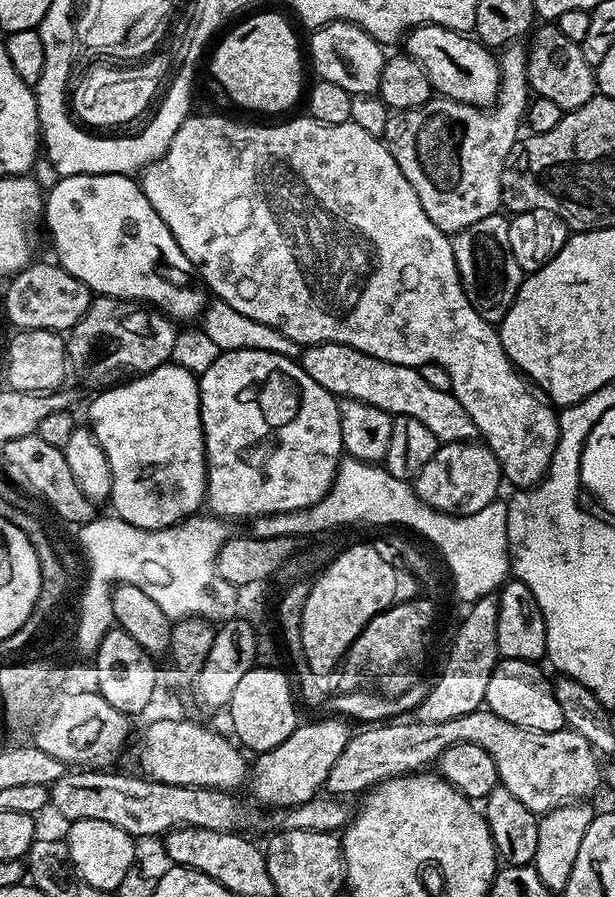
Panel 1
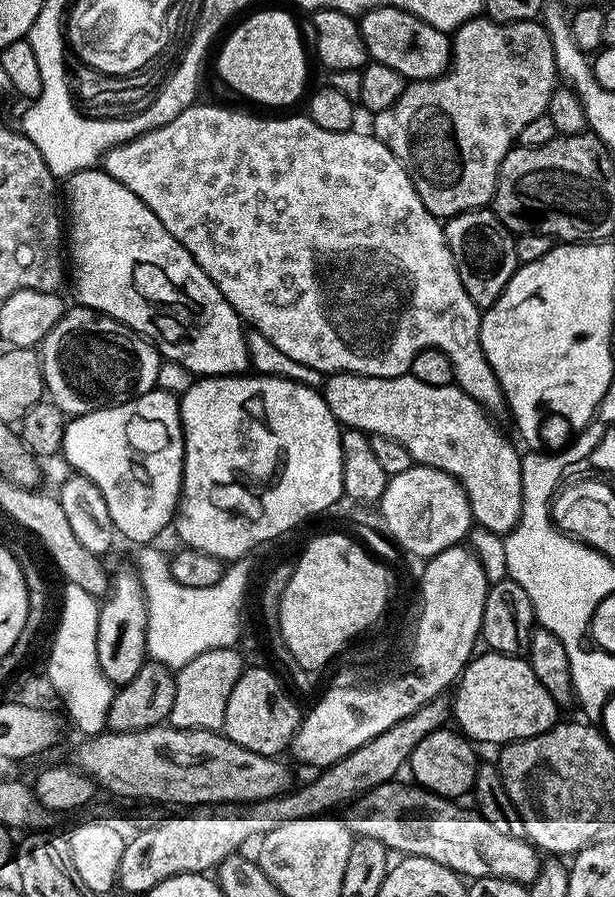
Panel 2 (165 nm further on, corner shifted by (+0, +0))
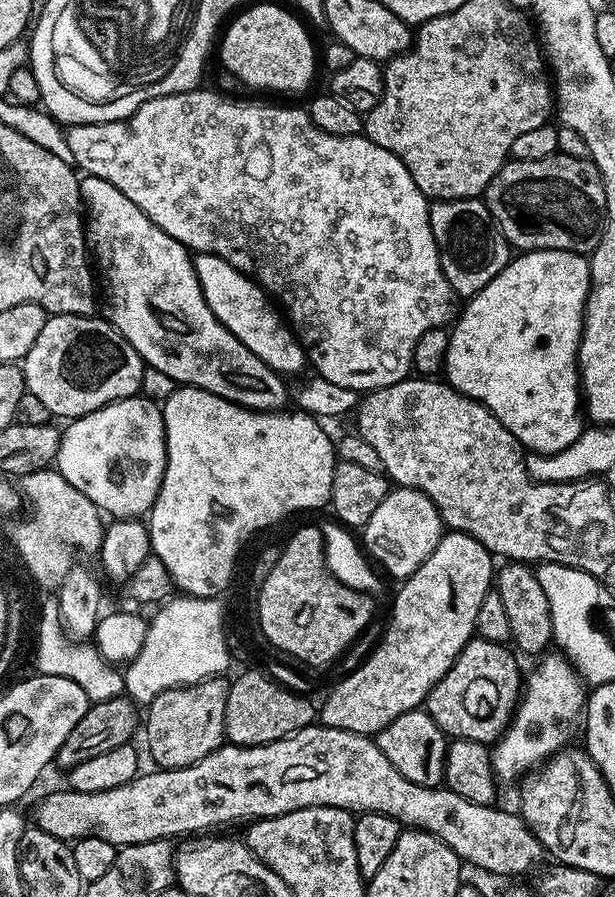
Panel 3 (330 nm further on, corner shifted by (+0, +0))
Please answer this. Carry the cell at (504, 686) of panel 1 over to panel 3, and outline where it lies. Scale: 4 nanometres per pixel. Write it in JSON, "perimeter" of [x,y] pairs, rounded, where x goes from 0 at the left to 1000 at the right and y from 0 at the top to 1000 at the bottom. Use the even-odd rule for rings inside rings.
{"perimeter":[[[769,711],[745,729],[738,742],[699,769],[693,792],[724,822],[769,825],[800,832],[834,802],[849,775],[846,740],[820,718]]]}

